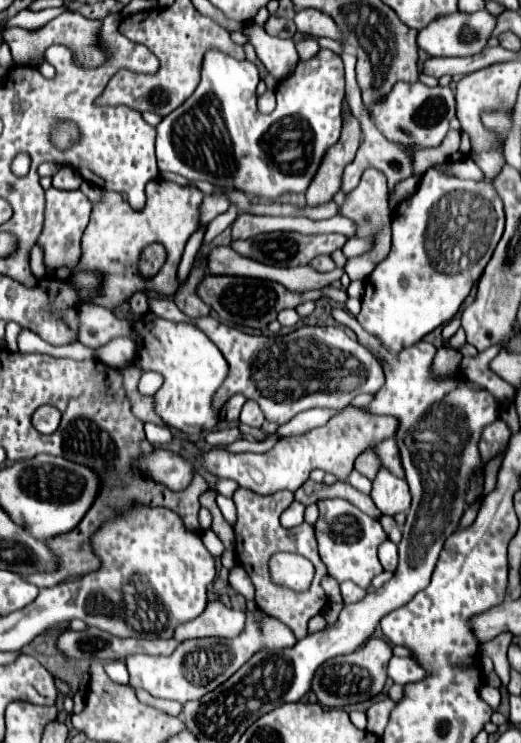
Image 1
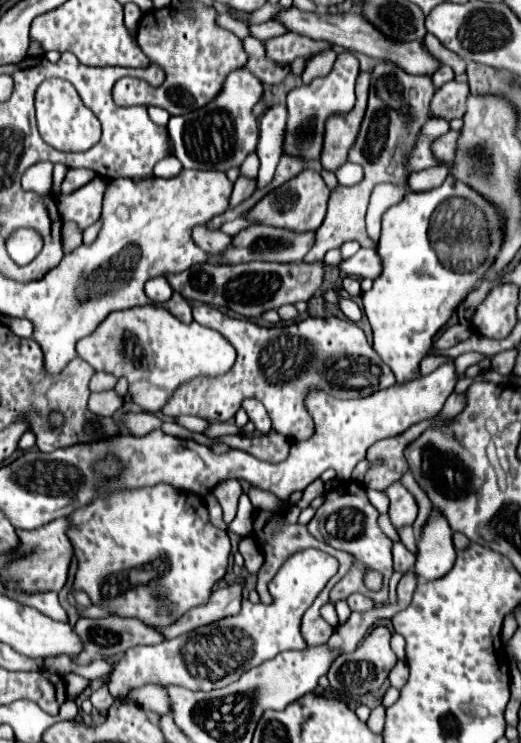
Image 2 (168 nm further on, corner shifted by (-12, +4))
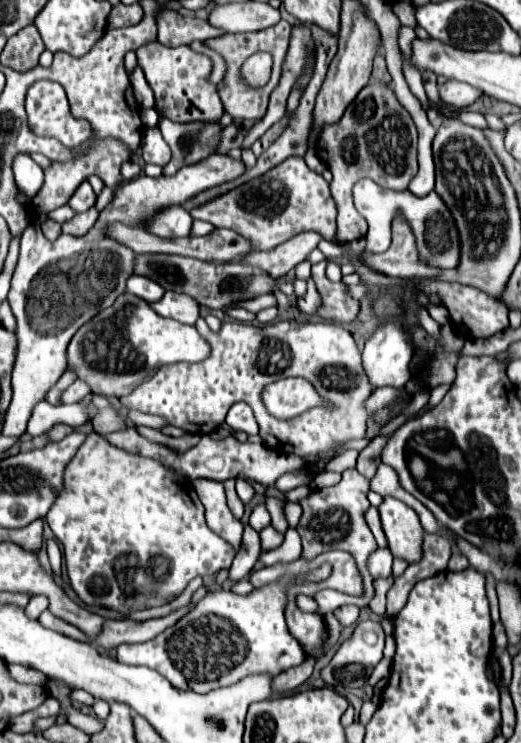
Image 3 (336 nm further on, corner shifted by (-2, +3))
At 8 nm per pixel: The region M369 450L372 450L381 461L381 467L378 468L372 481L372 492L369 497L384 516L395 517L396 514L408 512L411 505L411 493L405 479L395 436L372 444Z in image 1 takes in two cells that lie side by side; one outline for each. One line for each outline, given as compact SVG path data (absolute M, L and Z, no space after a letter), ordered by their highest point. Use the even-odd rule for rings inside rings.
M395 436L382 439L377 444L369 447L376 456L378 456L381 465L388 467L397 477L405 478L405 471L402 468L400 452L395 441Z
M381 465L374 477L369 497L384 516L408 512L411 505L411 493L405 478L397 477L388 467Z

